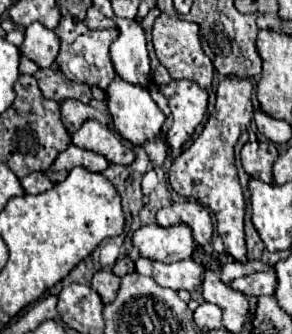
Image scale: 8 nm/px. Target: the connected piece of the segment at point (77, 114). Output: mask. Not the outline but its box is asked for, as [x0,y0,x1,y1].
[61,100,109,134]

